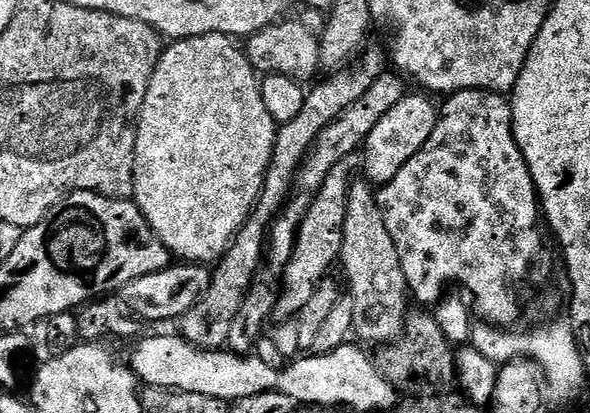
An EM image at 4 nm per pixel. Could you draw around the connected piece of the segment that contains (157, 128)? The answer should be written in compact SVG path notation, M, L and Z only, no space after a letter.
M204 34L204 35L196 35L196 36L195 36L195 37L194 37L194 38L190 38L190 39L184 39L184 40L177 40L177 41L173 41L173 42L172 42L172 43L171 43L171 44L170 44L170 45L167 45L167 46L166 46L166 47L165 47L165 48L164 48L164 49L163 49L163 52L162 52L162 53L161 53L161 56L160 56L160 58L159 58L159 61L158 61L158 63L157 63L157 64L156 64L156 66L155 66L155 70L154 70L154 74L153 74L153 75L152 75L152 77L151 77L151 78L150 78L150 86L149 86L149 87L148 87L148 89L147 89L147 90L146 90L146 102L142 102L142 110L141 110L141 111L140 111L140 118L139 118L139 120L137 120L137 122L136 122L136 145L135 145L135 146L134 146L134 154L133 154L133 155L132 155L132 157L133 157L133 158L134 158L134 190L133 190L133 191L132 191L132 200L133 200L133 201L134 201L134 203L136 203L136 205L138 205L138 206L139 206L139 208L140 208L140 213L142 213L142 214L143 214L143 215L144 215L144 217L145 217L145 218L146 218L146 222L147 222L147 223L148 223L148 225L149 225L149 226L151 226L151 227L152 227L152 229L153 229L153 230L154 230L154 234L158 234L158 238L159 238L159 239L160 239L160 241L162 241L162 243L164 243L164 244L165 244L165 246L166 246L166 247L167 247L167 248L168 248L168 251L169 251L169 252L171 252L171 253L172 253L172 255L173 255L173 257L175 257L175 259L176 259L176 260L177 260L177 261L180 261L180 262L187 262L187 263L190 263L190 264L203 264L203 265L205 265L205 266L208 266L208 265L211 265L211 264L212 264L212 263L213 263L213 262L215 262L215 261L217 261L217 260L219 260L219 259L220 259L220 257L221 257L221 256L223 256L223 254L224 254L224 252L225 252L225 250L227 250L227 248L228 248L228 247L229 247L229 246L230 246L230 245L232 245L232 239L233 239L233 238L234 238L234 237L235 237L235 236L236 236L236 235L237 235L237 234L238 234L238 230L242 230L242 226L243 226L243 225L244 225L244 223L245 223L245 222L246 222L246 218L247 218L247 217L248 217L248 215L249 215L249 214L251 214L251 213L252 213L252 207L254 207L254 205L255 205L255 204L256 204L256 199L257 199L257 198L258 198L258 197L260 197L260 191L261 191L261 190L262 190L262 186L263 186L263 185L264 185L264 179L265 179L265 178L266 178L266 170L267 170L267 169L268 169L268 167L269 167L269 166L270 166L270 158L271 158L271 157L272 157L272 151L273 151L273 150L274 150L274 142L275 142L275 141L276 141L276 129L277 129L277 127L278 127L278 125L277 125L277 123L276 123L276 119L274 119L274 118L273 118L273 117L272 117L272 115L271 115L271 114L270 114L270 110L266 110L266 102L265 102L265 101L264 101L264 93L263 93L263 91L262 91L262 80L261 80L261 77L260 77L260 76L259 76L259 75L258 75L258 74L257 74L257 72L256 72L256 70L255 70L255 68L253 68L253 67L252 67L252 64L251 64L251 63L250 63L250 62L249 62L249 60L248 60L248 56L247 56L247 53L246 53L246 52L245 52L245 51L244 51L244 50L243 50L243 49L242 49L242 48L241 48L241 47L240 47L240 49L239 49L239 48L238 48L238 47L237 47L237 46L236 46L236 45L235 45L235 44L237 44L237 43L236 43L236 42L235 42L235 41L234 41L234 40L233 40L233 39L232 39L232 38L231 38L231 37L228 37L228 36L224 36L224 35L222 35L222 34Z

